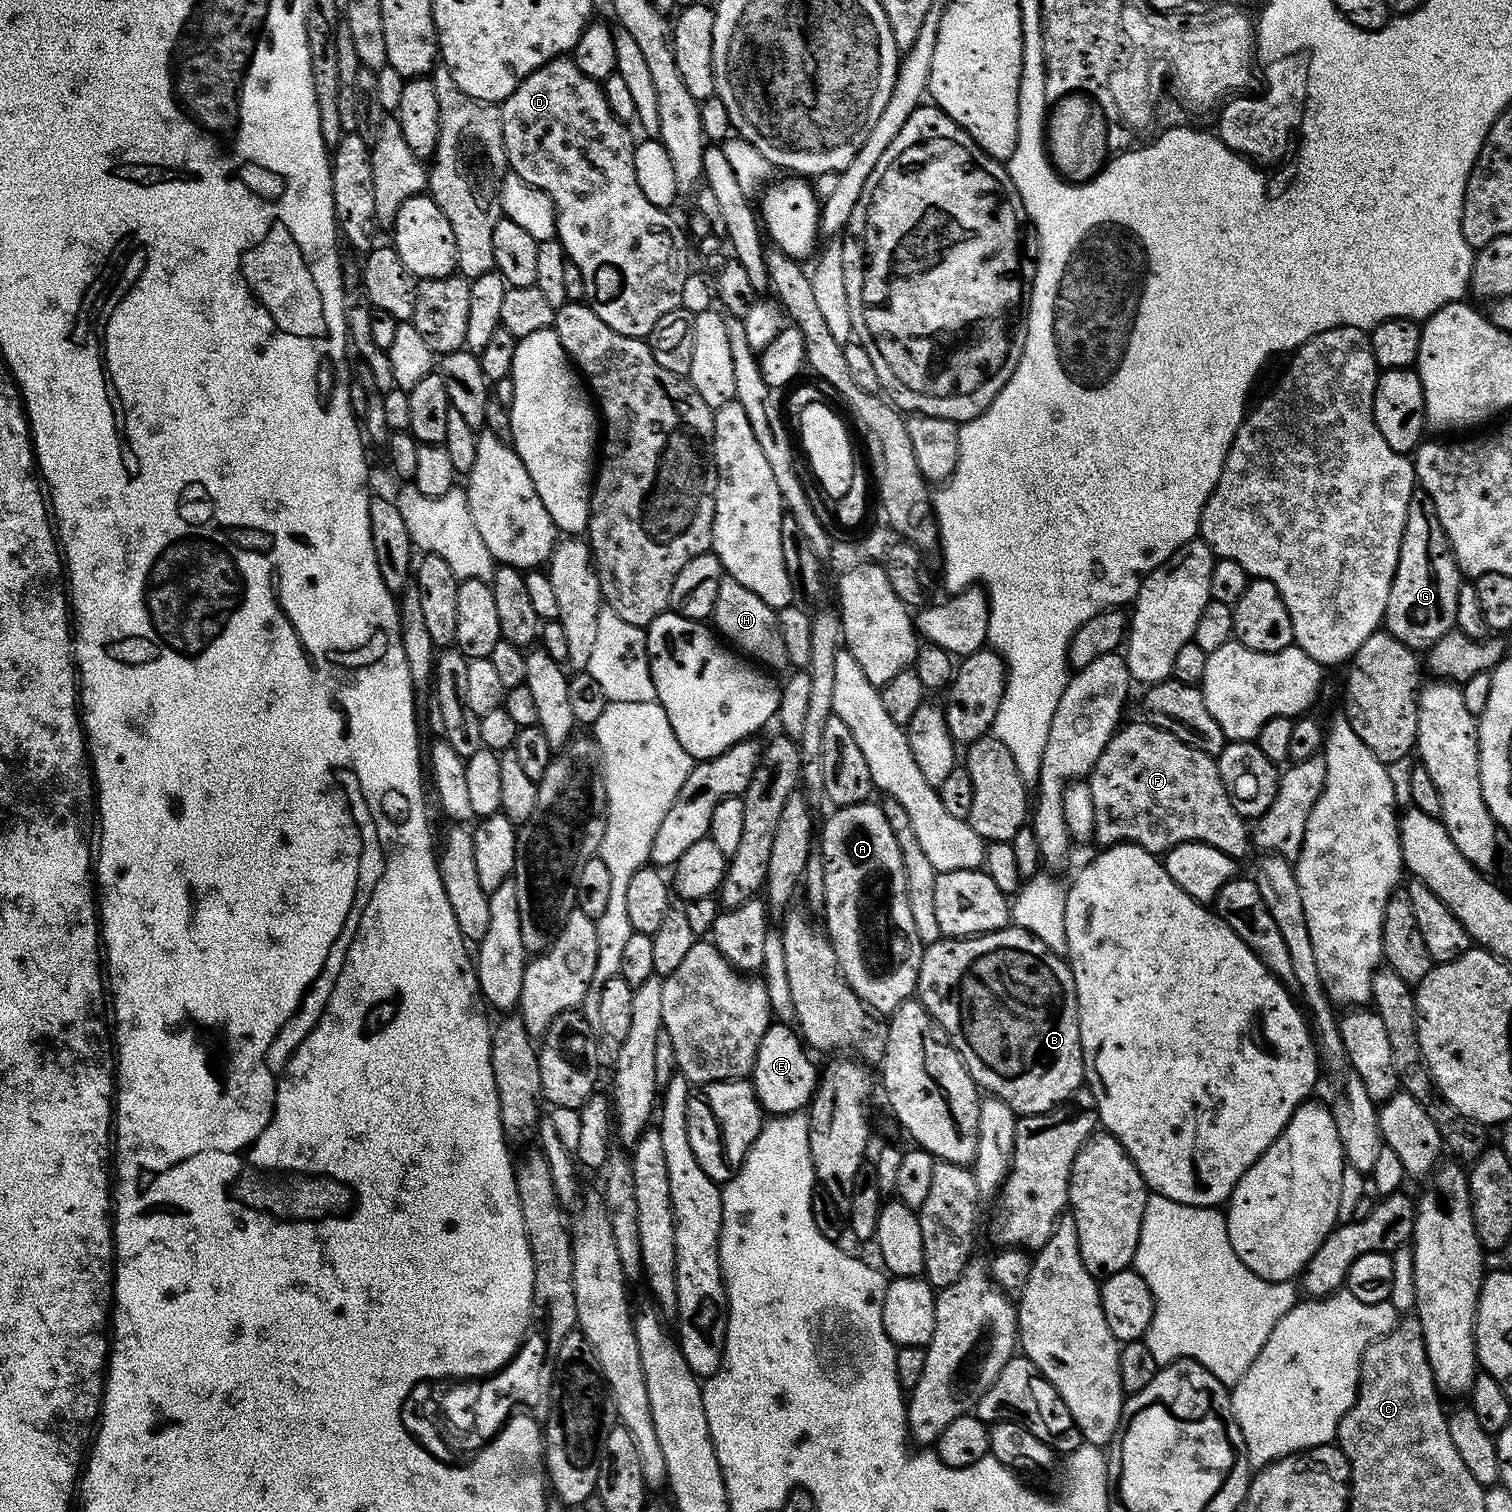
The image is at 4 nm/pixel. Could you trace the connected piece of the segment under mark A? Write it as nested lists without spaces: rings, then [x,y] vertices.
[[[865,802],[845,808],[836,808],[833,813],[833,816],[825,822],[824,829],[821,832],[819,829],[818,832],[818,852],[824,857],[824,907],[822,915],[824,915],[825,925],[823,924],[823,927],[834,946],[834,952],[840,963],[840,973],[846,978],[850,990],[854,990],[854,994],[858,994],[860,1001],[868,1005],[873,1013],[891,1014],[907,1000],[913,999],[918,982],[920,959],[925,949],[925,945],[921,944],[918,938],[918,930],[914,930],[914,917],[910,915],[910,902],[906,898],[906,874],[902,870],[902,850],[898,850],[898,838],[894,838],[894,830],[890,830],[890,822],[886,820],[886,814],[881,810],[879,803]]]

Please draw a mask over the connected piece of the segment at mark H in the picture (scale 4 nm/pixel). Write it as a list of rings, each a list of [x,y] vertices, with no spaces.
[[[726,578],[718,586],[718,598],[714,602],[710,620],[715,631],[733,649],[739,650],[745,657],[751,658],[757,665],[763,666],[765,669],[787,669],[789,663],[786,658],[786,645],[782,642],[782,630],[778,630],[776,613],[777,609],[766,606],[766,602],[762,602],[762,598],[758,598],[758,594],[754,594],[754,590],[746,590],[737,580]]]

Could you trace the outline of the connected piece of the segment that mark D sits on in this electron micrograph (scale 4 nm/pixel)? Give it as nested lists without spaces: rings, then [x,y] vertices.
[[[553,58],[547,64],[543,64],[538,70],[534,70],[525,80],[520,81],[520,85],[513,90],[500,108],[500,121],[504,131],[504,149],[508,155],[508,168],[519,174],[530,186],[550,194],[550,198],[556,207],[556,235],[555,239],[560,241],[564,247],[564,255],[567,259],[582,270],[582,282],[584,283],[584,300],[588,307],[610,326],[610,330],[618,330],[618,334],[623,336],[635,336],[646,338],[658,326],[658,318],[665,314],[670,314],[675,308],[680,307],[682,302],[682,285],[686,283],[686,278],[690,275],[688,268],[688,244],[689,237],[685,229],[676,225],[676,220],[671,215],[671,211],[654,206],[654,202],[646,199],[646,194],[642,194],[638,186],[638,177],[634,175],[634,150],[636,144],[632,136],[628,133],[629,125],[620,120],[610,110],[610,106],[604,97],[603,87],[597,81],[591,80],[582,70],[578,70],[575,60],[571,58]]]

